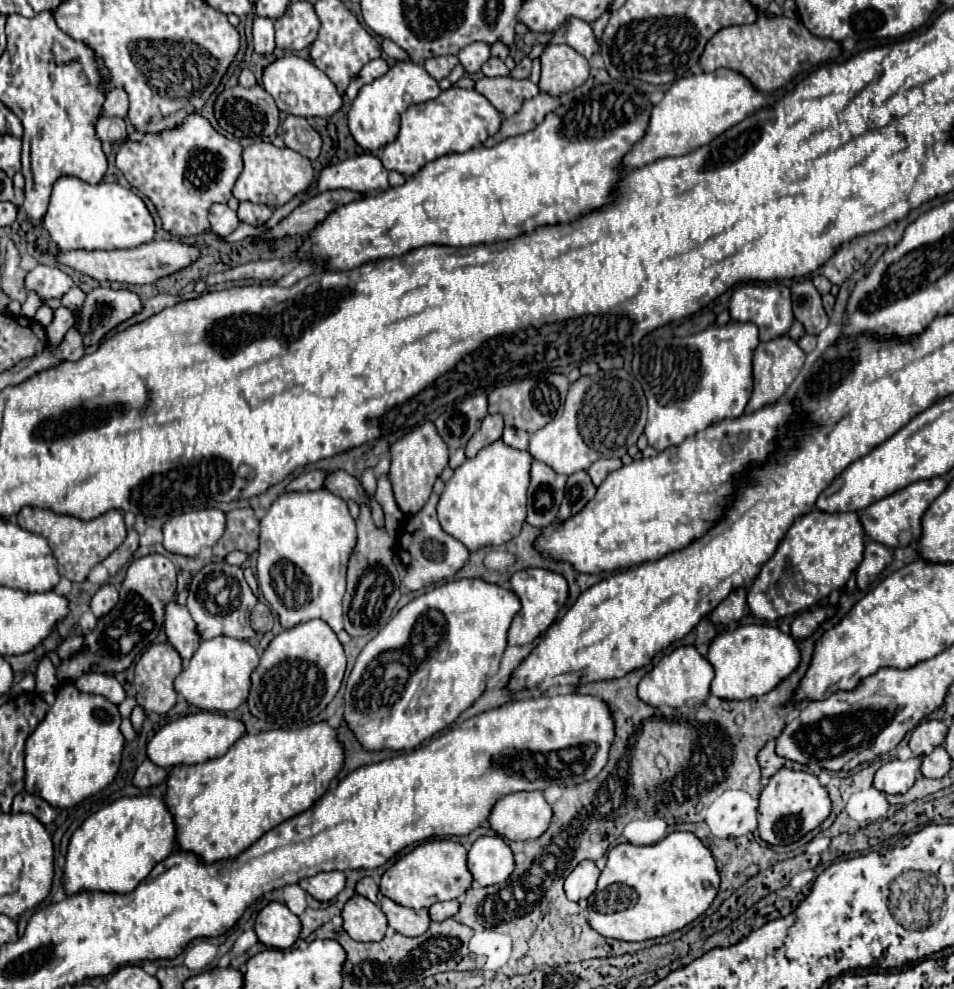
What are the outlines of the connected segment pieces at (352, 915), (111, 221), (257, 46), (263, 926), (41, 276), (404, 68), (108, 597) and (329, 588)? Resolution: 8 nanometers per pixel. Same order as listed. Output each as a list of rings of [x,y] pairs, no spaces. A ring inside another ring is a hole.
[[[354,894],[342,908],[344,930],[358,942],[378,942],[386,932],[386,916],[378,904]]]
[[[62,176],[52,190],[50,206],[44,216],[50,238],[62,252],[68,250],[120,250],[152,242],[156,234],[154,220],[144,200],[120,184],[86,184],[72,176]]]
[[[258,18],[254,20],[254,28],[252,28],[252,34],[254,34],[254,50],[260,54],[260,56],[268,56],[274,52],[274,22],[268,20],[268,18]]]
[[[270,902],[260,910],[254,930],[264,946],[286,950],[298,940],[300,920],[288,910],[286,904]]]
[[[38,264],[34,270],[26,274],[24,288],[28,292],[36,292],[40,300],[50,300],[50,298],[62,298],[70,288],[72,288],[72,278],[62,272],[56,266],[46,266]]]
[[[398,62],[382,78],[374,80],[372,84],[362,86],[362,90],[354,98],[352,108],[348,112],[350,134],[360,148],[378,150],[398,136],[402,112],[406,112],[412,104],[434,100],[438,94],[440,94],[438,82],[420,64]]]
[[[106,584],[106,586],[102,586],[94,594],[90,608],[96,614],[96,618],[102,618],[102,616],[106,616],[116,606],[116,602],[118,602],[118,590],[116,590],[116,586]]]
[[[330,490],[284,492],[260,520],[258,586],[276,610],[282,628],[294,628],[312,618],[324,620],[334,632],[342,630],[342,596],[346,566],[356,546],[356,524],[348,506]]]

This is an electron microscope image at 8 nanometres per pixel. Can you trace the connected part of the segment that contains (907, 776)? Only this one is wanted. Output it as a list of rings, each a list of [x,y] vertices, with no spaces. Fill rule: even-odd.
[[[920,758],[890,760],[876,772],[874,786],[886,794],[902,794],[910,790],[910,786],[914,786],[920,764],[922,764]]]

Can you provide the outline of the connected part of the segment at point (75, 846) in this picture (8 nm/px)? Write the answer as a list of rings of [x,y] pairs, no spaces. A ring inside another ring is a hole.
[[[120,798],[88,816],[84,824],[72,834],[62,876],[64,890],[68,896],[82,890],[128,894],[150,874],[150,870],[160,860],[176,850],[174,840],[174,820],[162,798]]]

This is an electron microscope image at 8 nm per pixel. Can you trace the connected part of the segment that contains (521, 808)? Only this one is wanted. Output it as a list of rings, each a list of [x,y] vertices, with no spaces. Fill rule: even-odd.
[[[540,790],[514,792],[496,802],[488,820],[492,830],[506,840],[534,840],[548,830],[552,808]]]

